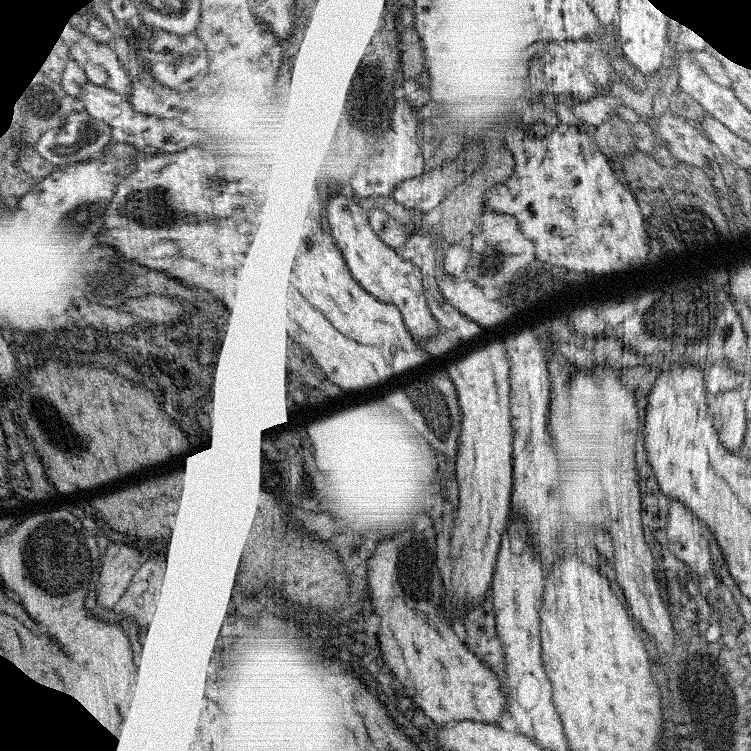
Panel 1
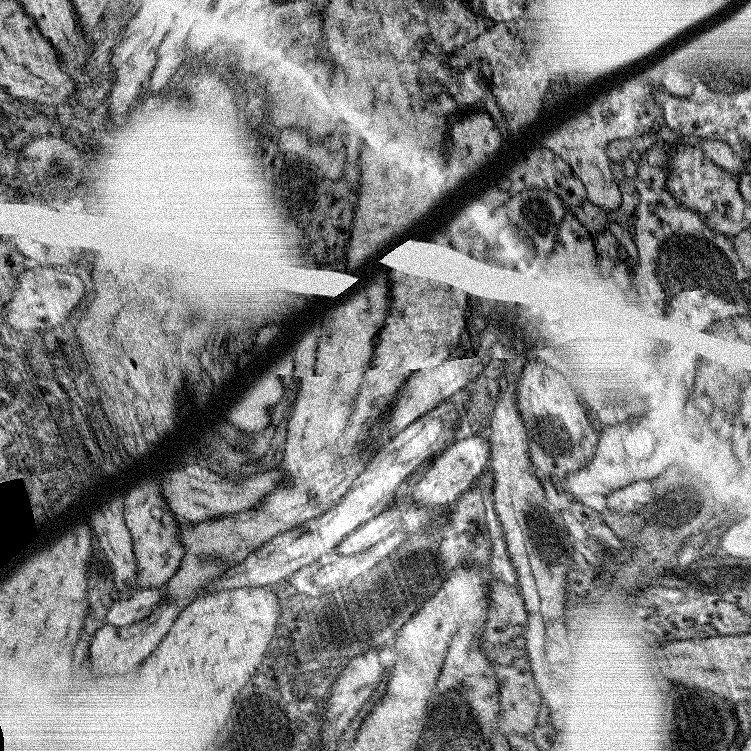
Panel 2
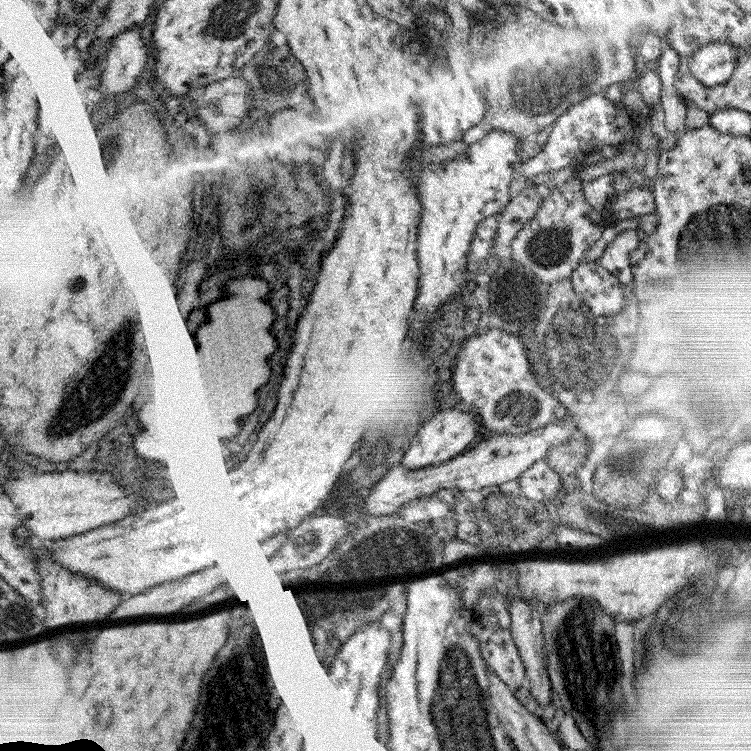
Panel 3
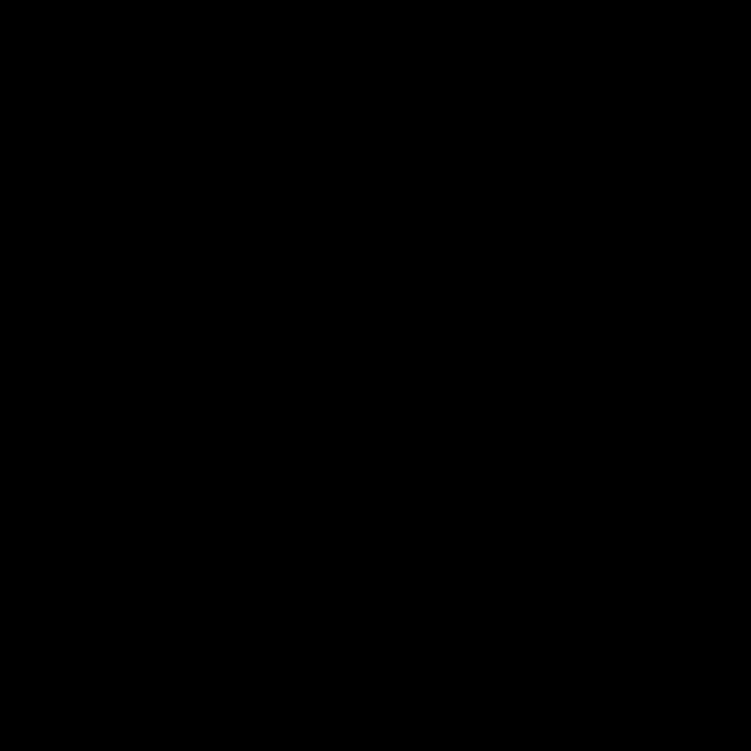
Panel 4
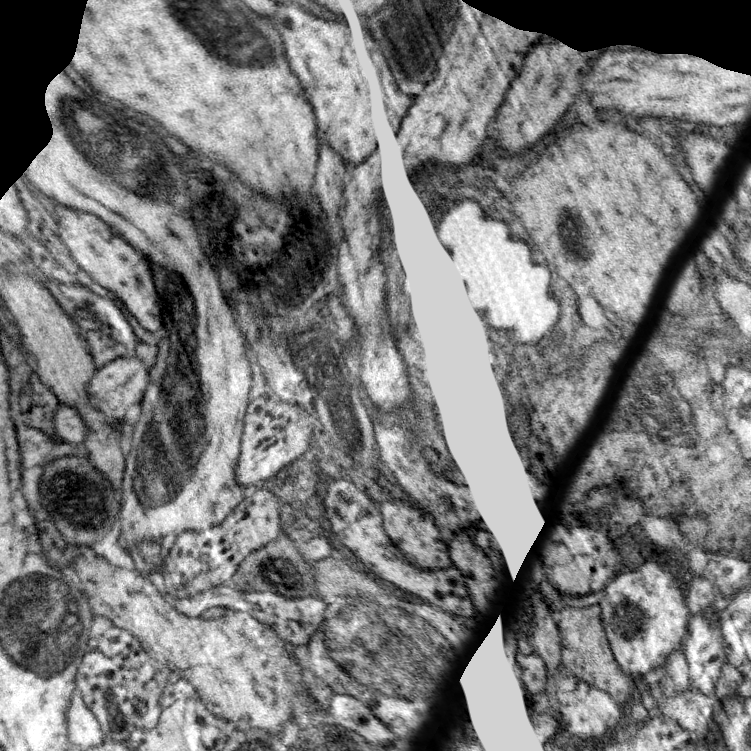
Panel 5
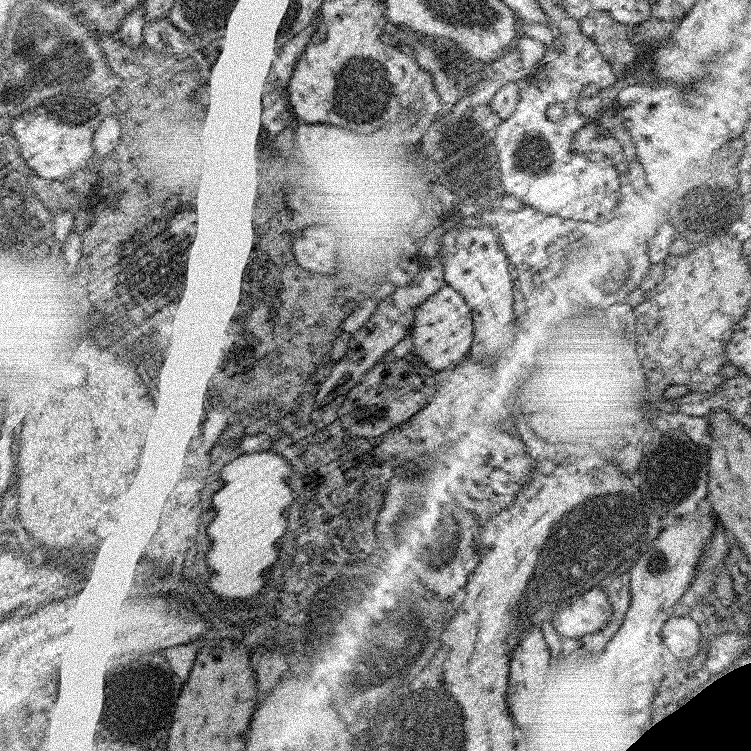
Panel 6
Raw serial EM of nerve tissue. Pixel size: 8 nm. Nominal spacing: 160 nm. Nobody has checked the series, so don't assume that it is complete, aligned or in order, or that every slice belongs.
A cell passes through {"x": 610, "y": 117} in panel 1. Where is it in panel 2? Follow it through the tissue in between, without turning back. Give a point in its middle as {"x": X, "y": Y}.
{"x": 720, "y": 377}

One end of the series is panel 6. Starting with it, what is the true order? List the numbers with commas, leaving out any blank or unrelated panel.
6, 5, 3, 2, 1

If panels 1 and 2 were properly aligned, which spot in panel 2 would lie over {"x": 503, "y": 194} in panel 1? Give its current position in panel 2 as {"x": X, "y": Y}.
{"x": 555, "y": 226}

